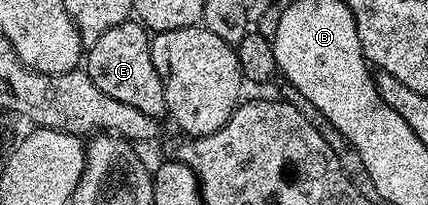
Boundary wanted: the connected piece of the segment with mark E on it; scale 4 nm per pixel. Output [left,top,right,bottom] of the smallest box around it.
[85,20,167,119]

